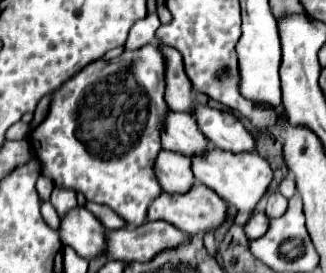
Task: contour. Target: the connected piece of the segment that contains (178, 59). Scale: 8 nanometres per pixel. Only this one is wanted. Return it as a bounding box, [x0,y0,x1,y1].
[162,45,196,113]

